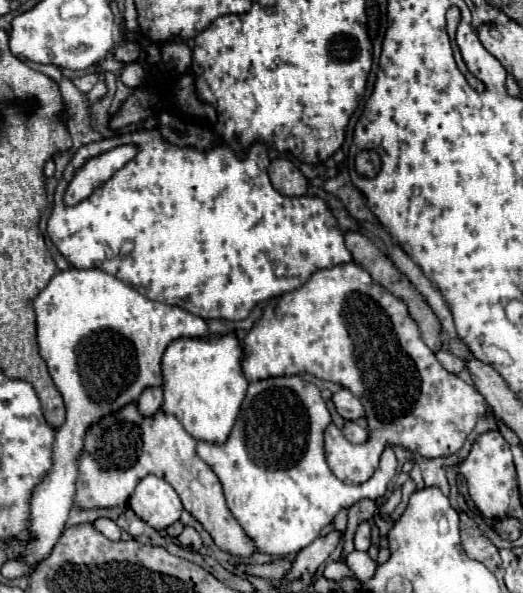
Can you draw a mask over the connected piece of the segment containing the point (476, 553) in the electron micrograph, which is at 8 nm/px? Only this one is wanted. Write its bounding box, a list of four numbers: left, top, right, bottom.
[460,513,502,571]

